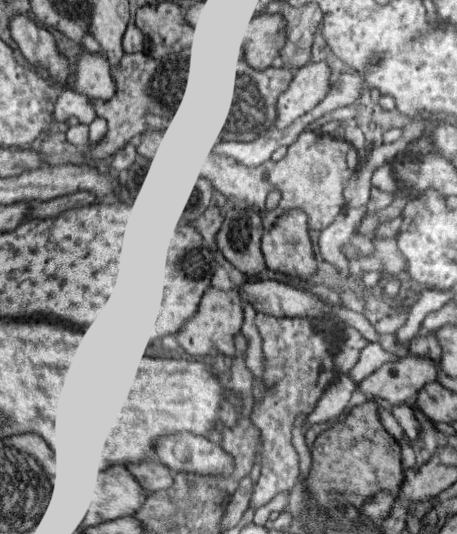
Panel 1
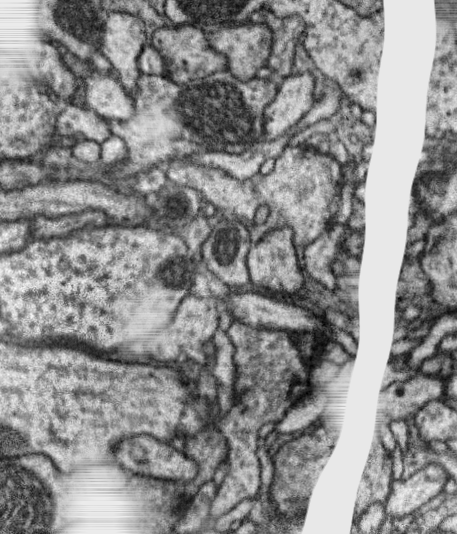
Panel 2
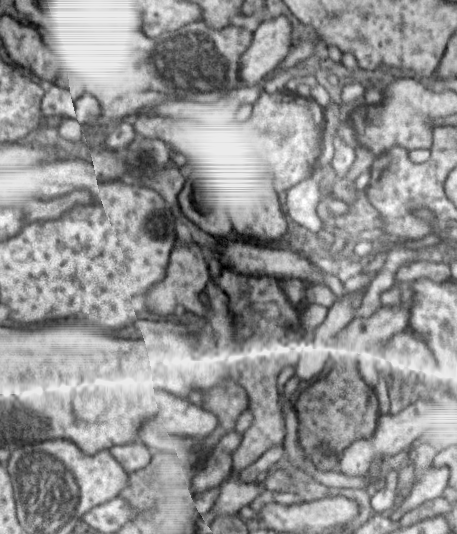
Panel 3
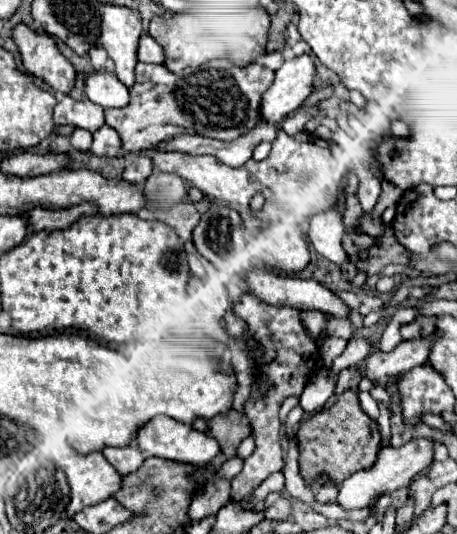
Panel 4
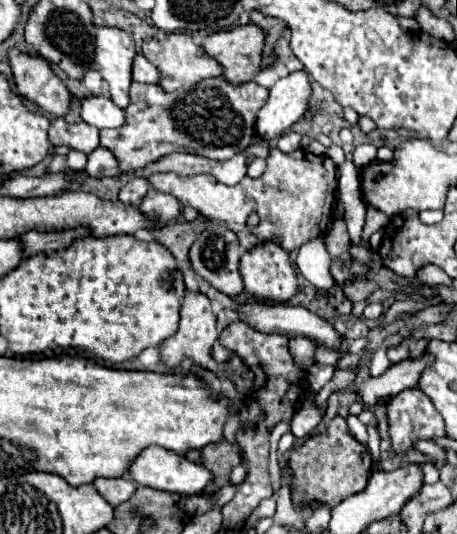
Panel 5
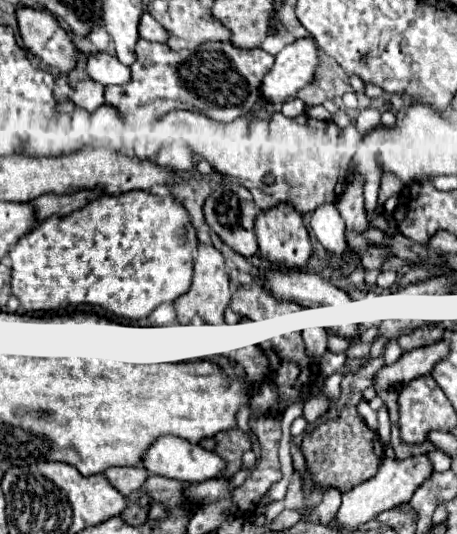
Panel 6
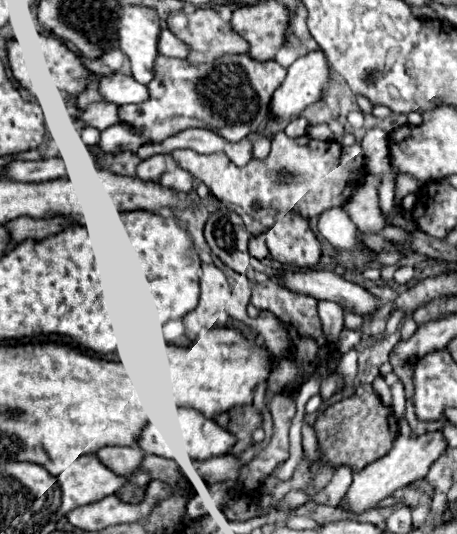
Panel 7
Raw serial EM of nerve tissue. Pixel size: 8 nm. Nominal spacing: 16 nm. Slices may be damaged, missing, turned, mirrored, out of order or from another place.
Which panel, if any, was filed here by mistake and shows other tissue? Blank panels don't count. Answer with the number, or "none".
none

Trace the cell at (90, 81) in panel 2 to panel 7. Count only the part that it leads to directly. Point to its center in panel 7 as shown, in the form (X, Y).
(121, 89)

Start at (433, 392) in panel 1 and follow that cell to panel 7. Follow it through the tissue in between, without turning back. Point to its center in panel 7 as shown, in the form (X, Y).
(438, 384)

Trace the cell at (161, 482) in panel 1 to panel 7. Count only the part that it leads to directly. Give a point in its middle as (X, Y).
(122, 460)

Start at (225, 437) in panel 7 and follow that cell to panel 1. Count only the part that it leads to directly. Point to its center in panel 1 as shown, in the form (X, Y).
(188, 453)

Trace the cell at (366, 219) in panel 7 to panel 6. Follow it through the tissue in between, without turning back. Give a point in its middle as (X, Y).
(352, 206)

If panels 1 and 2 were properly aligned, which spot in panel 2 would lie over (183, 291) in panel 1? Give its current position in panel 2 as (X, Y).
(159, 299)

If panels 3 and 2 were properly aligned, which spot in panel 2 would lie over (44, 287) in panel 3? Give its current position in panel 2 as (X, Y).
(44, 304)

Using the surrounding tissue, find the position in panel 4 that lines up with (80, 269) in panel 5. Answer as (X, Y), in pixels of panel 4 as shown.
(83, 247)

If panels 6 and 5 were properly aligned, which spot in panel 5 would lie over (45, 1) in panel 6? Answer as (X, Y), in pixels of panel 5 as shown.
(39, 47)

